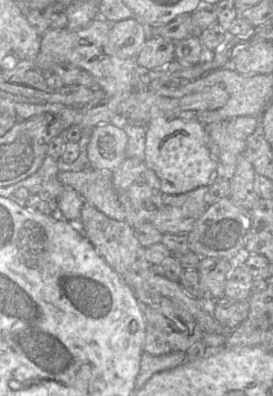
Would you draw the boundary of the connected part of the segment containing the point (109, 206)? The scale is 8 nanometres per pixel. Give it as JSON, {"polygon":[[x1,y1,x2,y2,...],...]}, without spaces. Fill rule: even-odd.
{"polygon":[[91,167,80,172,61,170,57,178,64,186,75,189,84,203,94,206,110,219,125,220,125,212,112,183,112,171]]}

